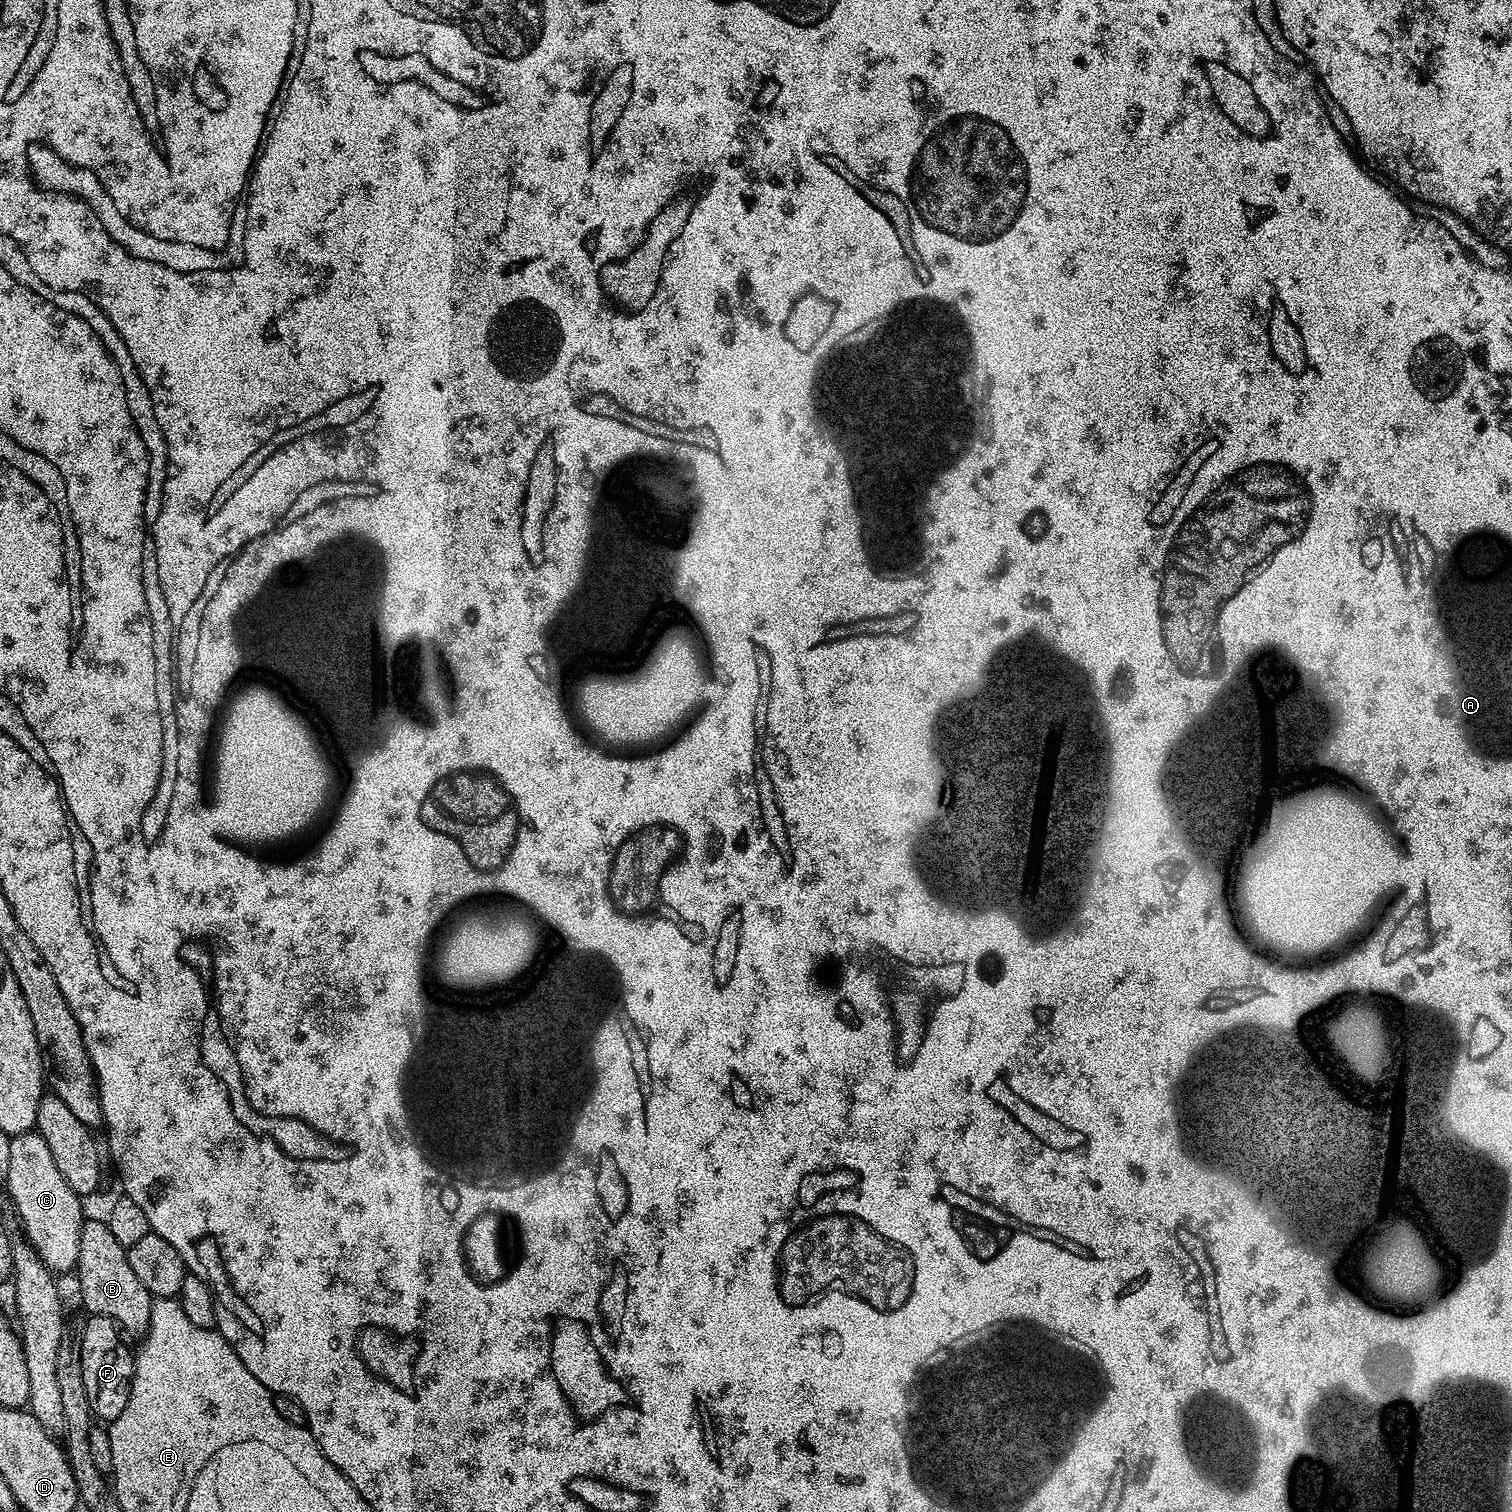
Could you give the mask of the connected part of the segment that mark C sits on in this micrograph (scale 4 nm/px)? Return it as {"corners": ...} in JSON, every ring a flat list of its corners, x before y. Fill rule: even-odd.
{"corners":[[33,1130,12,1137,10,1142,10,1174,6,1181,8,1196,12,1199,14,1215,20,1222,24,1239,42,1258,46,1267,53,1273,71,1273,76,1266,80,1249,80,1231,86,1219,86,1213,80,1209,81,1197,62,1178,46,1138]]}

